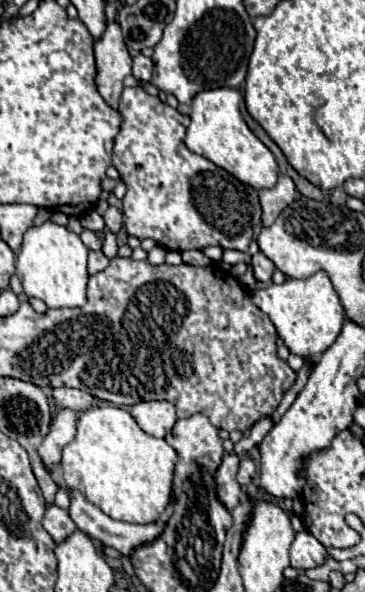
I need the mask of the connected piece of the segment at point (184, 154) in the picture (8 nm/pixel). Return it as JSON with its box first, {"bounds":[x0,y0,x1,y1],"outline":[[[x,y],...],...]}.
{"bounds":[112,86,262,252],"outline":[[[140,86],[124,88],[118,112],[122,116],[122,124],[118,136],[114,138],[112,166],[120,172],[120,178],[126,184],[122,208],[126,234],[136,236],[140,240],[152,238],[158,246],[166,248],[168,252],[204,250],[206,246],[248,252],[248,244],[254,236],[254,230],[256,226],[260,226],[262,210],[258,202],[258,192],[238,182],[234,176],[230,176],[226,170],[218,168],[204,156],[198,156],[186,148],[184,136],[190,118],[160,102],[158,96],[146,94]]]}

